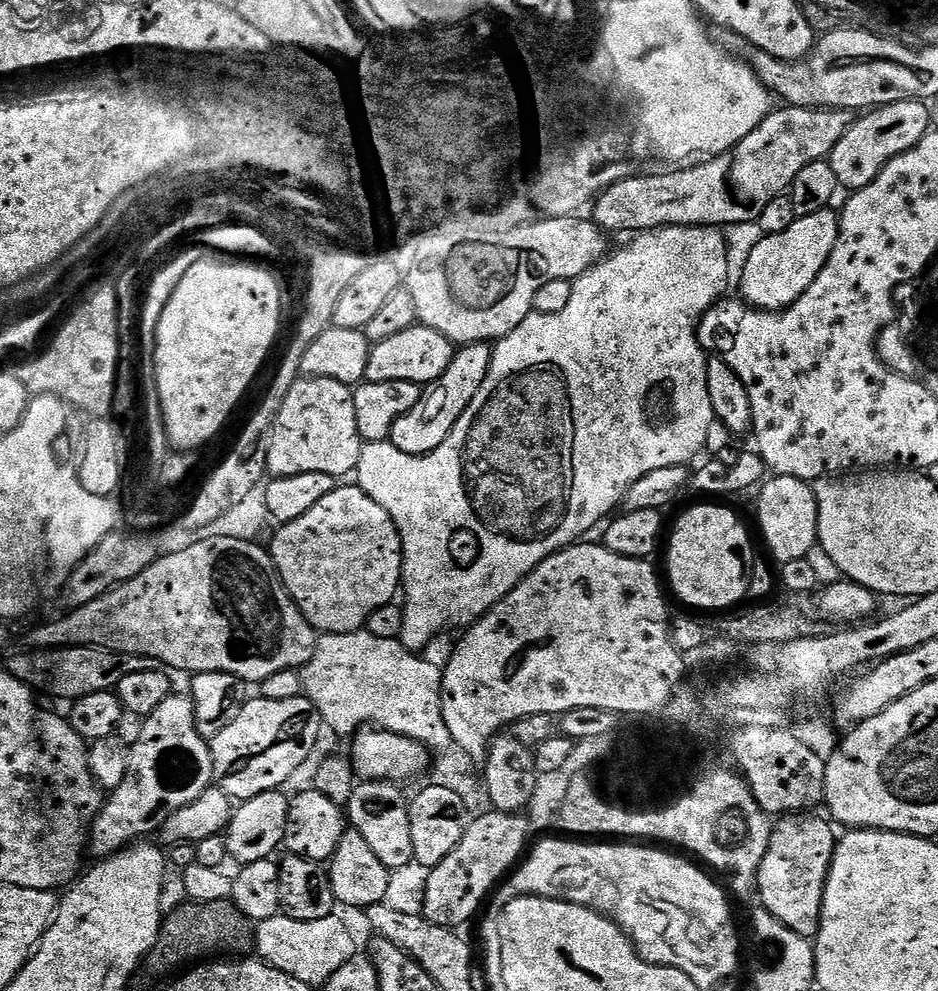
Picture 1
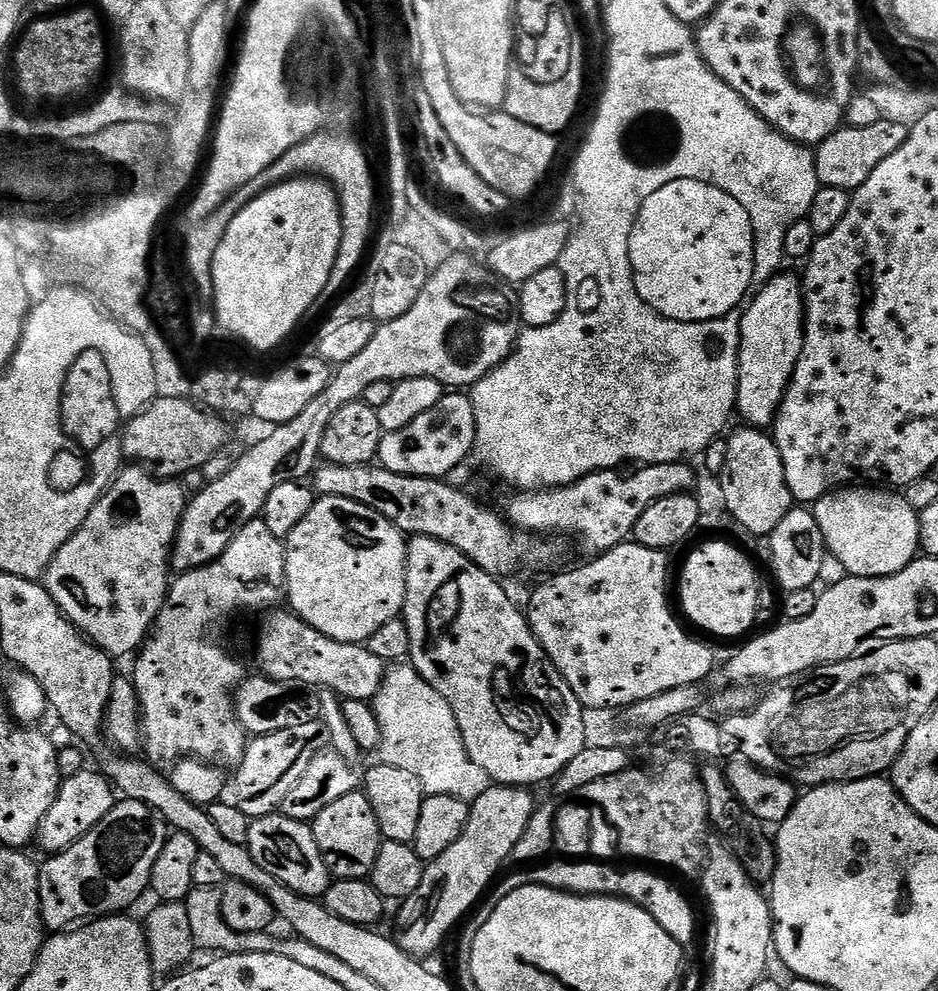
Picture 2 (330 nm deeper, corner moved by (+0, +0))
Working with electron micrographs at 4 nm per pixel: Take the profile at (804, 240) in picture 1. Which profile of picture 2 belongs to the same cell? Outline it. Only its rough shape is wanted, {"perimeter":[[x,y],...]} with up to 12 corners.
{"perimeter":[[781,271],[740,323],[736,412],[775,421],[802,354],[806,292]]}

